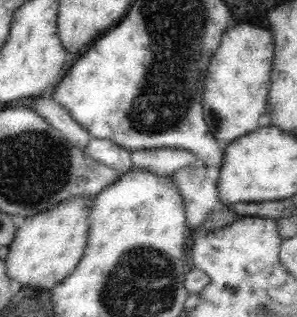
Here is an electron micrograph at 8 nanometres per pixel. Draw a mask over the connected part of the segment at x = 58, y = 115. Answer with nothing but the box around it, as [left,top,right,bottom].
[26,96,91,149]

